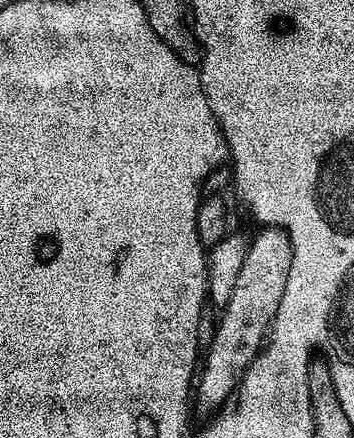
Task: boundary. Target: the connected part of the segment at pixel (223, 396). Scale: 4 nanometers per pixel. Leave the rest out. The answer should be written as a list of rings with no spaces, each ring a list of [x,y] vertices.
[[[262,228],[255,239],[250,240],[245,262],[235,282],[230,299],[224,302],[224,311],[203,355],[201,368],[195,383],[195,399],[208,411],[224,406],[236,392],[247,367],[257,357],[264,344],[269,327],[278,313],[279,302],[287,285],[293,252],[289,237],[280,229]]]

